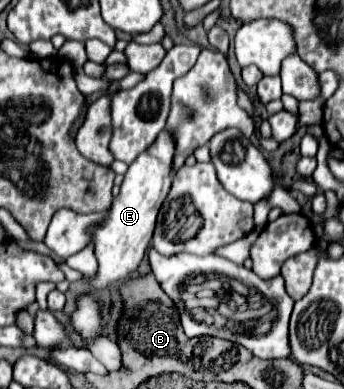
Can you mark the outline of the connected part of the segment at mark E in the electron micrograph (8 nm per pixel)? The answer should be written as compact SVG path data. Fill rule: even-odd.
M161 131L155 143L137 157L129 165L129 171L125 173L125 179L121 183L119 195L113 197L105 221L93 225L89 229L91 243L95 247L95 257L97 257L97 273L91 277L83 275L85 283L85 293L95 293L101 289L111 287L119 279L129 277L145 257L145 251L151 243L151 235L155 229L157 213L171 189L173 183L173 171L171 171L171 161L173 161L173 137L167 131Z

